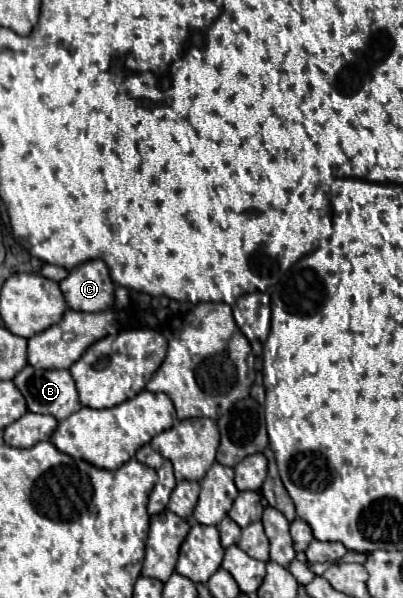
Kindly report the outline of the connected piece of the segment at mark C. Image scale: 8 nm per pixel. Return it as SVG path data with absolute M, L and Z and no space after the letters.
M89 260L85 264L75 266L69 270L69 276L59 282L61 292L69 304L69 308L79 310L79 312L101 312L113 306L113 294L115 294L115 284L111 282L109 270L103 260Z

